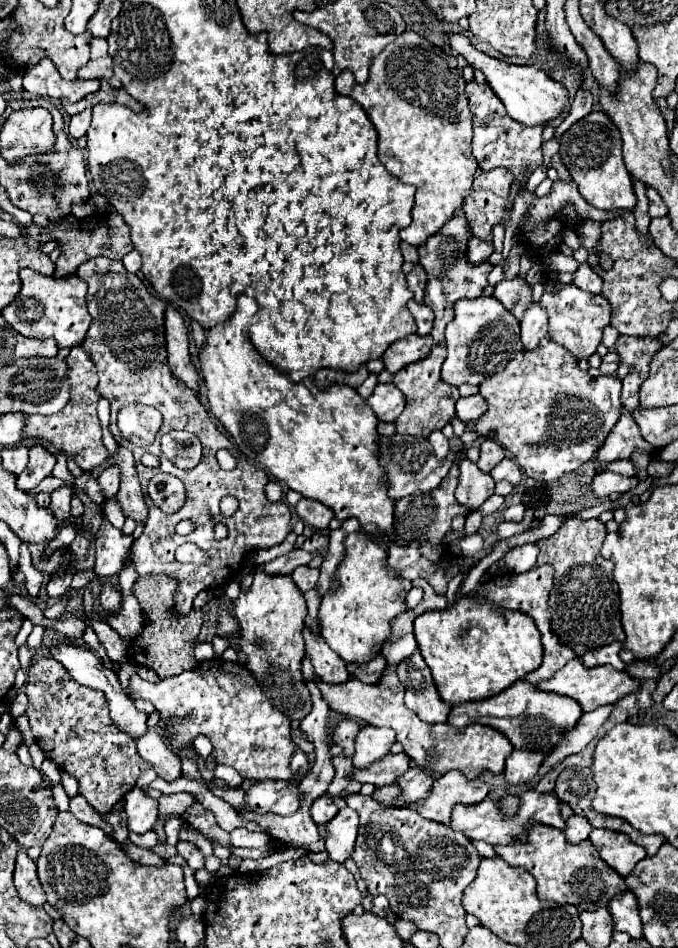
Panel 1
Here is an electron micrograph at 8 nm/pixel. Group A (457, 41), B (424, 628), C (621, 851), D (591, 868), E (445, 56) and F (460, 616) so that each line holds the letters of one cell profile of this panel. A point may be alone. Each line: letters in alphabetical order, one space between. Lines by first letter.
A
B F
C
D
E

